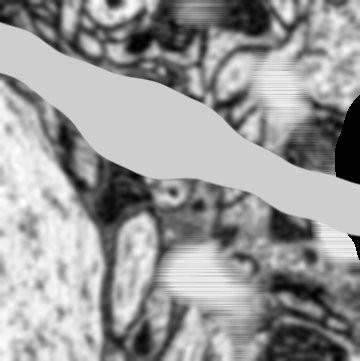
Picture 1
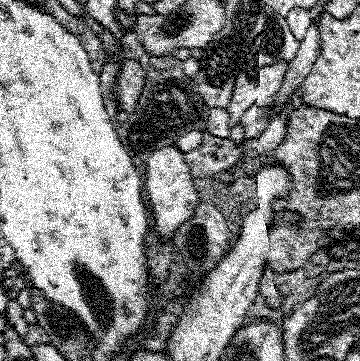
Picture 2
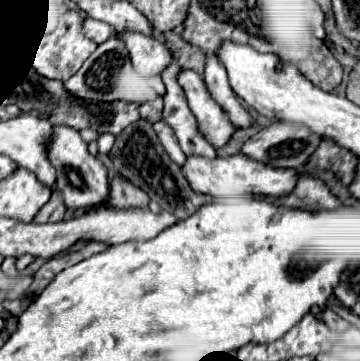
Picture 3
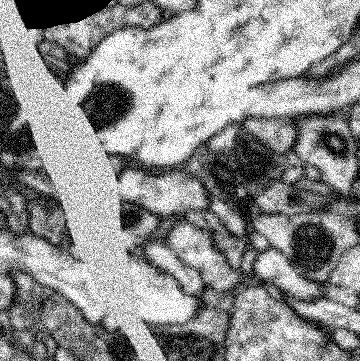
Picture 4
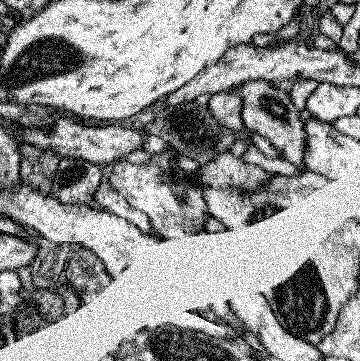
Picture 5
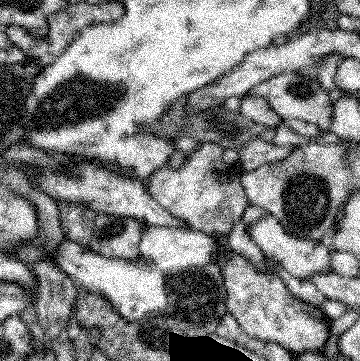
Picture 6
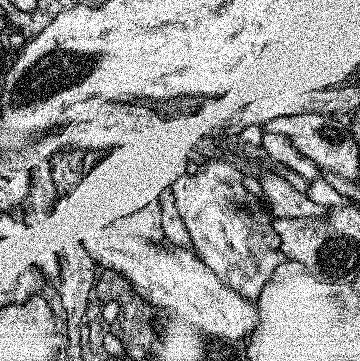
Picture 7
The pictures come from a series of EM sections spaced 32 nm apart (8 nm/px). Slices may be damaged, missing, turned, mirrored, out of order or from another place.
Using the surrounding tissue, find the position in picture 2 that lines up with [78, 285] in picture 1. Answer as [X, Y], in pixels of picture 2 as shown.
[109, 186]

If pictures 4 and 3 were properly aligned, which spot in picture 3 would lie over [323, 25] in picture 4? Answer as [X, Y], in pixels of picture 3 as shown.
[76, 289]

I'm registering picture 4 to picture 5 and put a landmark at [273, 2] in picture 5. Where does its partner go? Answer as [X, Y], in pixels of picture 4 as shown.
[331, 24]

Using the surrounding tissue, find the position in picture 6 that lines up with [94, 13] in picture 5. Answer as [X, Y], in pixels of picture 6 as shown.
[101, 38]

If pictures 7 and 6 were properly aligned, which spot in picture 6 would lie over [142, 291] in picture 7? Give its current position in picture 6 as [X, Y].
[127, 309]

